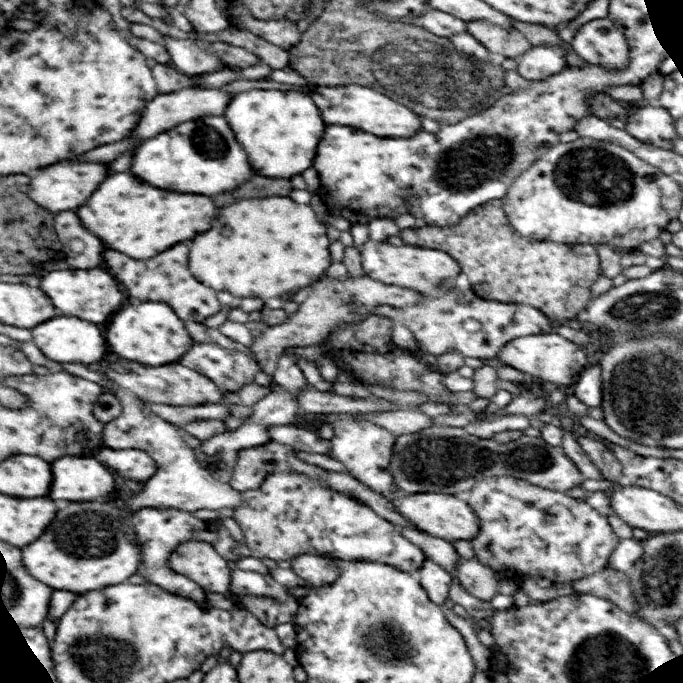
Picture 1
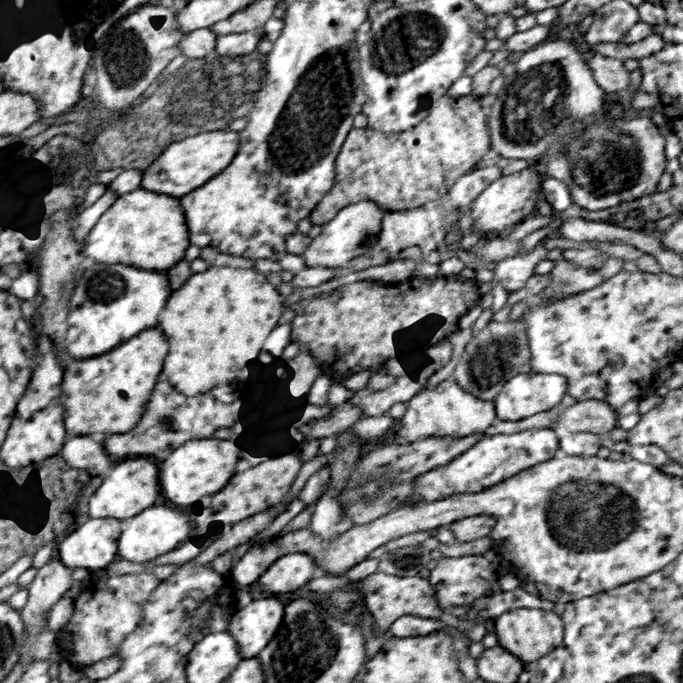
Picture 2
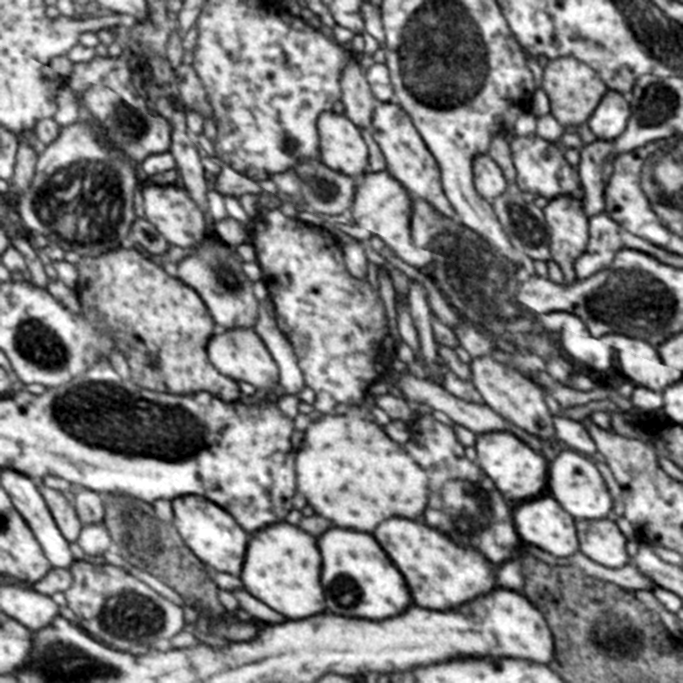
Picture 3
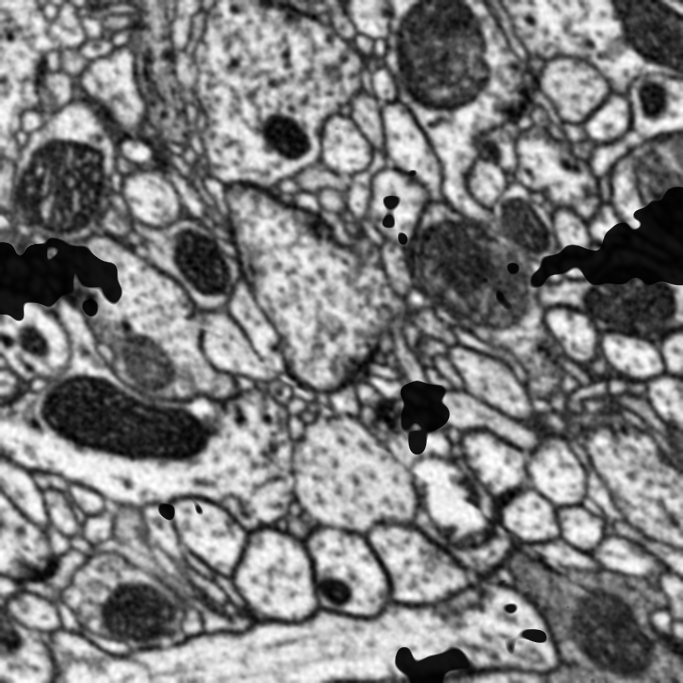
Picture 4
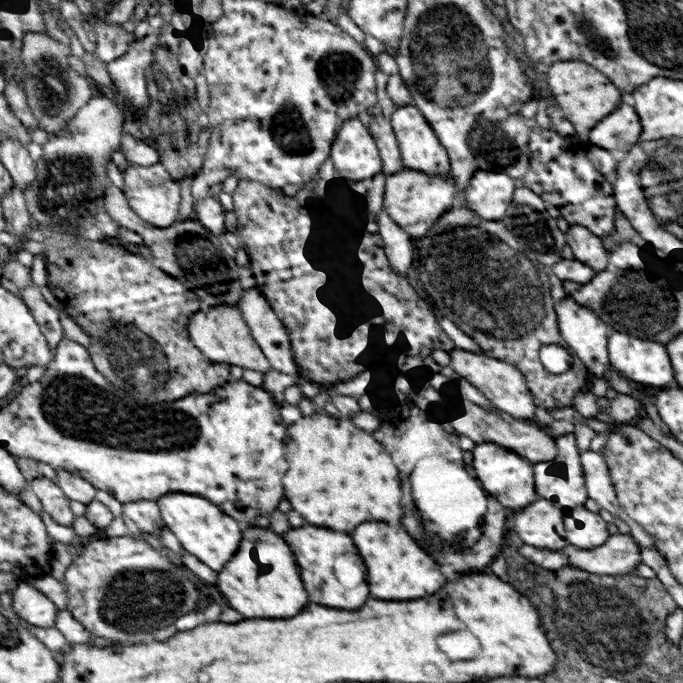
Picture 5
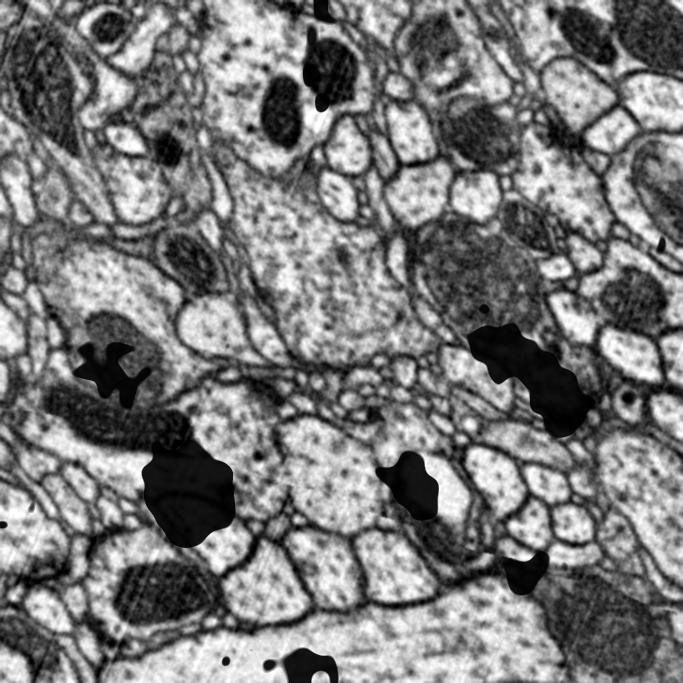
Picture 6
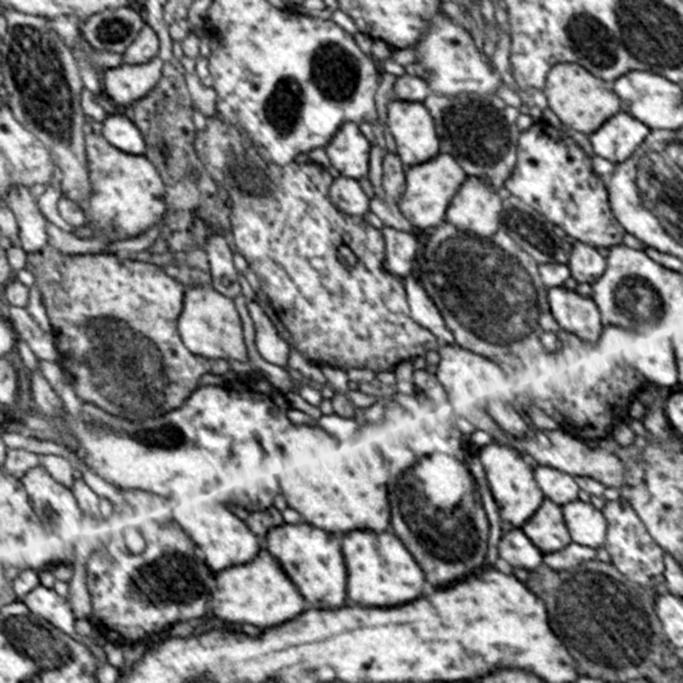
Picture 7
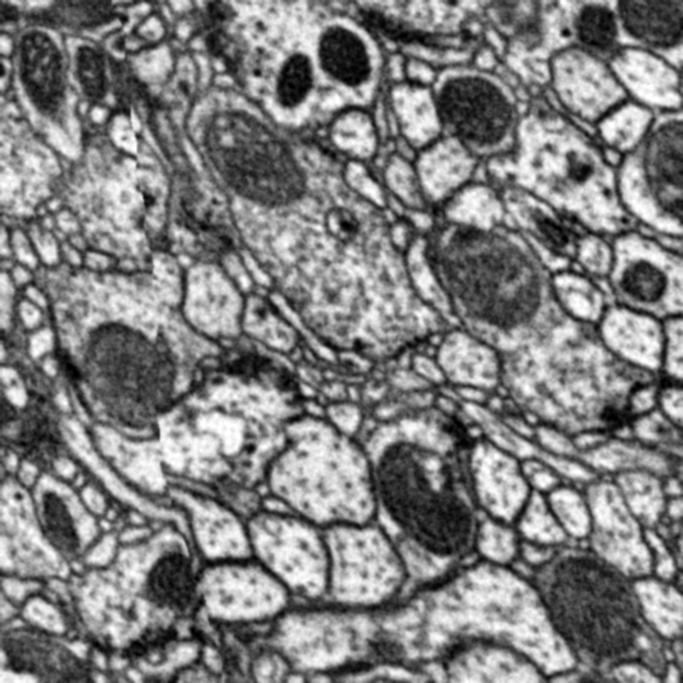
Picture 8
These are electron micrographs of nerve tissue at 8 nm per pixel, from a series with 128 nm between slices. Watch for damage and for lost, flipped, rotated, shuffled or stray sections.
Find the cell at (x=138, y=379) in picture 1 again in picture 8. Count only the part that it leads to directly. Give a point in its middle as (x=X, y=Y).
(x=466, y=361)

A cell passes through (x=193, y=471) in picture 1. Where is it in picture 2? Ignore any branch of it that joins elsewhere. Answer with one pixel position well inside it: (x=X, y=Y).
(x=573, y=526)

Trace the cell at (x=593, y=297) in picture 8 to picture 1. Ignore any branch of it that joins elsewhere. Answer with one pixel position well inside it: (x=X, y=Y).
(x=138, y=466)

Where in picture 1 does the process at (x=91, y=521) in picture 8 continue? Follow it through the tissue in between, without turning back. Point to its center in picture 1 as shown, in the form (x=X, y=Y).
(x=508, y=43)

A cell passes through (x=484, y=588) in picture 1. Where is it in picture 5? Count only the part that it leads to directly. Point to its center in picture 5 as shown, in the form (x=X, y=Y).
(x=380, y=128)

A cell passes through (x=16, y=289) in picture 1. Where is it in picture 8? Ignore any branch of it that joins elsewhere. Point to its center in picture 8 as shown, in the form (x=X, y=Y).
(x=567, y=504)

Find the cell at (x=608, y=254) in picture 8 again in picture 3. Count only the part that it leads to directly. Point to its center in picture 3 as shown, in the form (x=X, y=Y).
(x=569, y=226)

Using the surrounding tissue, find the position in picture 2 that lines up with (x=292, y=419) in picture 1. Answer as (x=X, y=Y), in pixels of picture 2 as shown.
(x=362, y=432)

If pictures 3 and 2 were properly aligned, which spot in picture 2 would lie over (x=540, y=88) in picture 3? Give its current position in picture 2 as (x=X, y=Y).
(x=538, y=601)

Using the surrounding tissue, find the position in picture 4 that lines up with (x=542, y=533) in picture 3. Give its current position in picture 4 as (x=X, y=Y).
(x=523, y=523)

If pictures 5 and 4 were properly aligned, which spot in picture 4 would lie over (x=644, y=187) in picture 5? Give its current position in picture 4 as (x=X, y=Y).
(x=636, y=182)

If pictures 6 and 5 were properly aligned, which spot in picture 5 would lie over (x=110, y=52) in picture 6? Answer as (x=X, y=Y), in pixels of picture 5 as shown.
(x=119, y=54)

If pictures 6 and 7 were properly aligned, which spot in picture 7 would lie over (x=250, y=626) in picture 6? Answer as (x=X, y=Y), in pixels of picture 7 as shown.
(x=248, y=622)

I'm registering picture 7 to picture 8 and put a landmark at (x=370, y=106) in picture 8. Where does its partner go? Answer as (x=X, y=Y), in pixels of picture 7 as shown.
(x=365, y=120)

